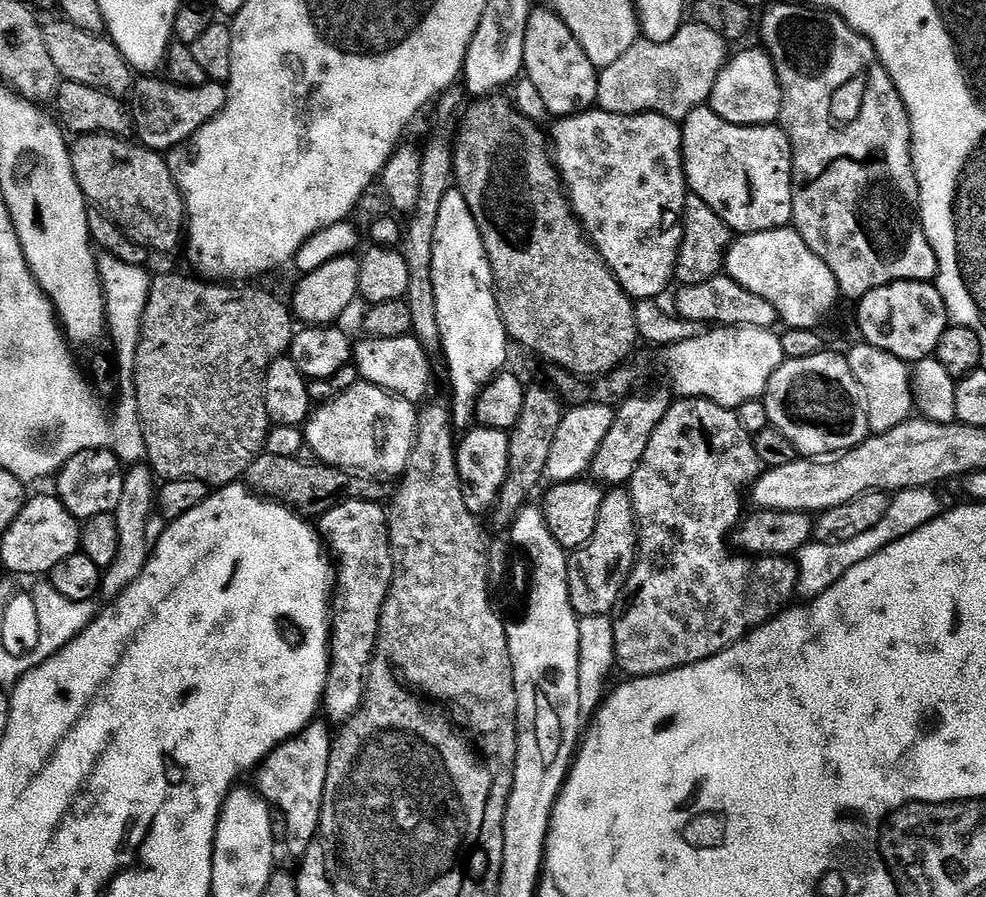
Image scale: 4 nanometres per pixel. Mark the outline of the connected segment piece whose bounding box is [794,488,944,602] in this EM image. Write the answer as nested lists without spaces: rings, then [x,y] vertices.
[[[907,488],[895,493],[889,499],[884,517],[871,530],[866,530],[866,534],[861,534],[858,538],[850,538],[850,542],[837,544],[809,542],[806,546],[802,546],[794,557],[795,595],[804,602],[818,598],[826,590],[830,590],[830,586],[834,586],[834,582],[838,582],[838,578],[842,578],[846,570],[854,570],[858,562],[866,562],[866,558],[878,554],[886,546],[890,546],[890,542],[898,542],[898,538],[906,538],[906,534],[914,534],[922,530],[922,526],[929,524],[943,511],[944,506],[940,504],[935,492],[937,491],[932,488]]]

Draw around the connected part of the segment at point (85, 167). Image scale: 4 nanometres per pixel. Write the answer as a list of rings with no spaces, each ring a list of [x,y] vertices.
[[[103,134],[77,135],[70,151],[78,186],[85,201],[108,216],[138,246],[152,254],[172,252],[186,240],[184,196],[170,174],[167,159],[130,141]]]

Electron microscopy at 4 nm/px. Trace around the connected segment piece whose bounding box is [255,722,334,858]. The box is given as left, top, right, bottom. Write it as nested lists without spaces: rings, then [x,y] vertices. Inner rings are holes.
[[[313,722],[285,744],[280,744],[260,765],[255,773],[256,784],[261,796],[277,813],[284,815],[288,827],[288,852],[302,858],[313,847],[320,831],[322,798],[326,790],[326,770],[330,766],[333,733],[324,722]]]

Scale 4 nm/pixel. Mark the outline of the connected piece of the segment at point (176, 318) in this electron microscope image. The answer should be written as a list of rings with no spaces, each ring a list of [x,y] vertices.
[[[156,276],[150,286],[146,308],[142,314],[142,326],[136,350],[136,414],[140,418],[139,432],[144,436],[143,455],[146,463],[161,481],[197,480],[206,482],[213,489],[225,484],[237,483],[245,475],[247,468],[265,451],[265,443],[270,431],[270,421],[264,401],[264,376],[278,357],[291,349],[294,335],[294,316],[289,305],[276,296],[263,292],[260,288],[223,288],[223,283],[209,282],[207,279],[191,280],[188,276]]]

